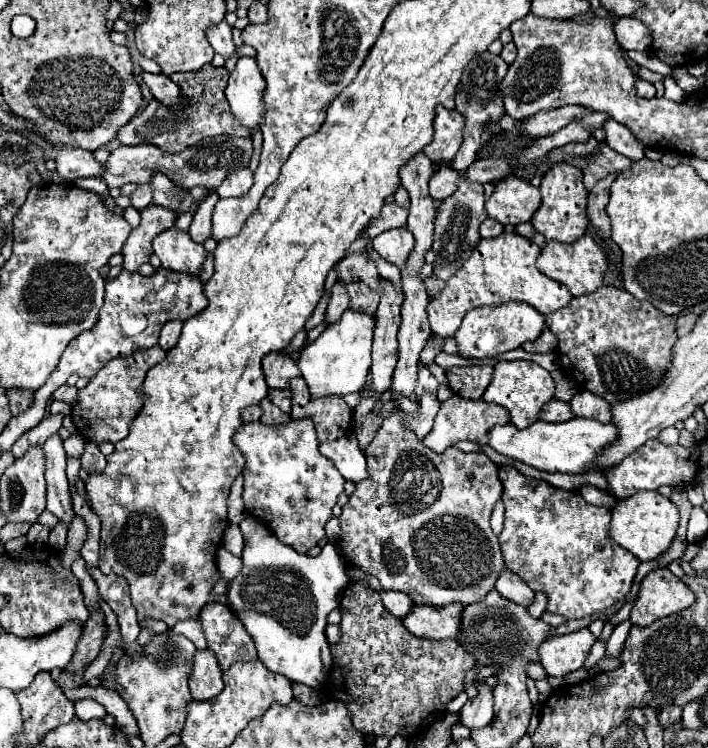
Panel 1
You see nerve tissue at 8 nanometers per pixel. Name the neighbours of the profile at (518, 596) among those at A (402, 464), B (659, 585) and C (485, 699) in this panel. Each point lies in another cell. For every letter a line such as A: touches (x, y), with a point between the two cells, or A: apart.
A: touches (499, 577)
B: apart
C: apart

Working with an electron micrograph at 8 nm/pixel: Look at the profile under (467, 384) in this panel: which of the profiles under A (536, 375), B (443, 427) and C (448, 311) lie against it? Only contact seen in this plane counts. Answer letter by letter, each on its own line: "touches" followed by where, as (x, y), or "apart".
A: touches (489, 382)
B: touches (465, 397)
C: apart

